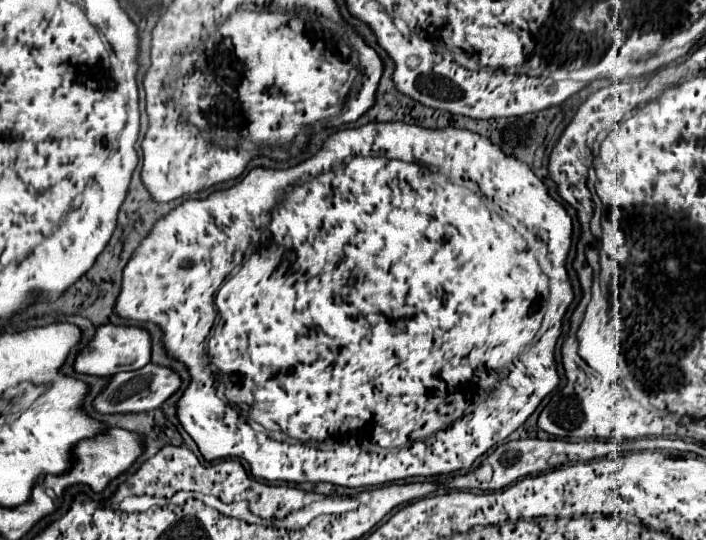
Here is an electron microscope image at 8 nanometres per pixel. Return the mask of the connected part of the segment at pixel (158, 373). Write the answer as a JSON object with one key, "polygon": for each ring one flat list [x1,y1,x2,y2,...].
{"polygon":[[148,363,138,371,128,373,116,373,108,387,94,399,94,407,100,413,140,413,140,411,152,411,162,407,178,389,182,389,182,377,164,365]]}

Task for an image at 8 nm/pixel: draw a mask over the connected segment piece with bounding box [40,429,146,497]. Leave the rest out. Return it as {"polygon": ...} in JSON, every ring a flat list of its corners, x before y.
{"polygon":[[112,429,112,433,106,433,104,437,96,437,96,439,86,439,80,441,76,447,76,465,74,469,70,469,64,475,58,477,48,477,46,483,40,483,42,489,52,489,56,493,56,497,62,497,64,491,72,485,88,485,94,493,102,493,110,481,114,481,118,475,122,475,124,471,128,471,138,457,144,453,144,443,146,437,142,433,136,431,126,431,126,429]]}

